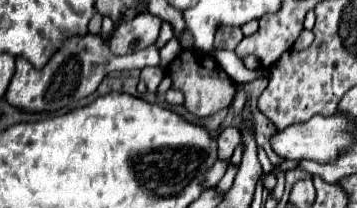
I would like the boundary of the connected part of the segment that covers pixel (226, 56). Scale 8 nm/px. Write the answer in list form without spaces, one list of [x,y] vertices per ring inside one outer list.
[[[215,50],[214,57],[220,67],[235,82],[252,82],[259,78],[268,78],[270,75],[268,70],[264,74],[248,70],[234,51]]]

